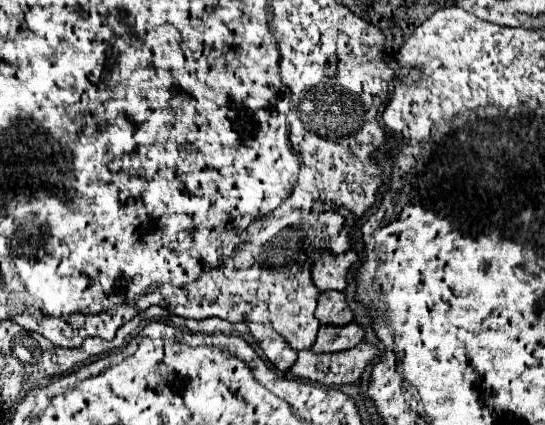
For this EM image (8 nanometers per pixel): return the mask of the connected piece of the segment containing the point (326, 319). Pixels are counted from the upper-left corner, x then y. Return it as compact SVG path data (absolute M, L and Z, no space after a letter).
M329 290L319 294L315 318L323 326L345 326L353 320L353 312L349 310L349 304L343 292Z

